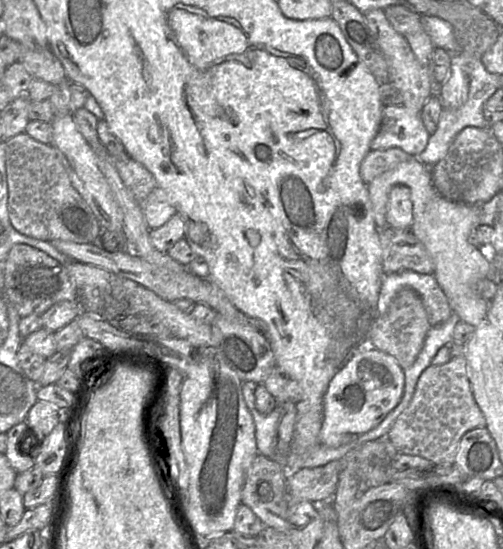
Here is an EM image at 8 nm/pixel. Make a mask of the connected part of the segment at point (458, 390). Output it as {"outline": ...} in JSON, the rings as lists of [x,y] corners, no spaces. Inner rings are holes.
{"outline":[[[451,356],[448,362],[430,364],[422,372],[409,406],[387,435],[399,453],[425,458],[434,465],[453,465],[463,435],[479,427],[486,427],[486,419],[472,393],[466,359]]]}

